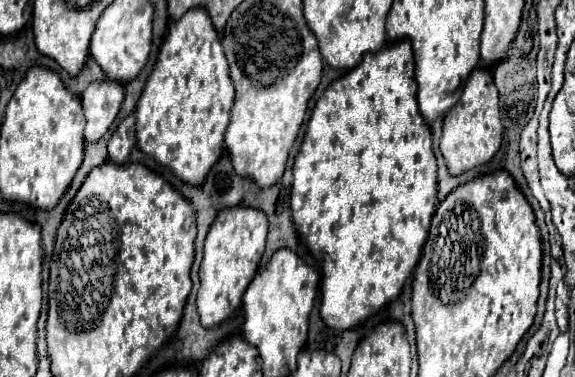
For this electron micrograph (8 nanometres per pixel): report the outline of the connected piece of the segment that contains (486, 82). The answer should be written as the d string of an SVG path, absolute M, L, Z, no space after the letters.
M478 67L470 73L460 101L444 115L444 133L440 139L440 151L446 167L452 175L460 175L472 167L488 163L502 143L502 123L498 111L498 91L492 79L492 71Z

